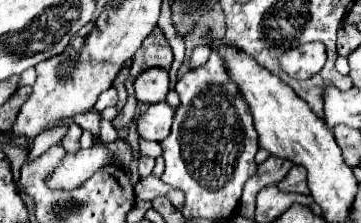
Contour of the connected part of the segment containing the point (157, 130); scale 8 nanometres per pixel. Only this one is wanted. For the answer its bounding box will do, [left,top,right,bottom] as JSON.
[135,102,173,142]

